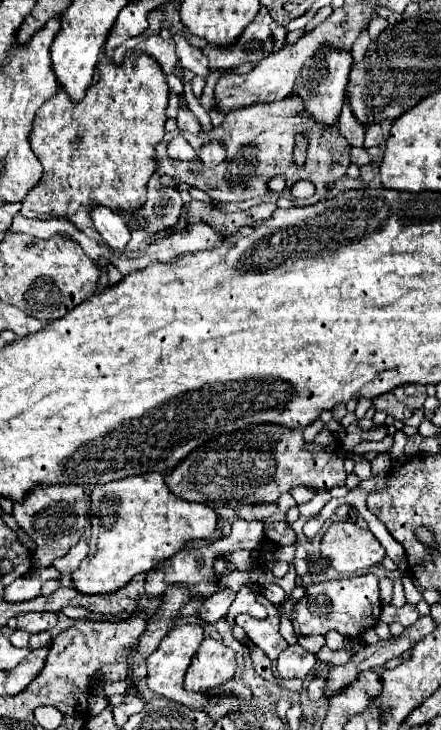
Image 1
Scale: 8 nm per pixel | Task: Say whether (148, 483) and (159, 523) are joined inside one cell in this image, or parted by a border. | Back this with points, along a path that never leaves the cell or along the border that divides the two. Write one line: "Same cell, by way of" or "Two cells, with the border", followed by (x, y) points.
Same cell, by way of (155, 520)

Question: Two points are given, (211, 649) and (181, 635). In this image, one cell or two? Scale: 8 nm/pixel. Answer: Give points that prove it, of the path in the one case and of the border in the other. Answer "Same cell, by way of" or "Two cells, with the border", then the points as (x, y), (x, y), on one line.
Two cells, with the border (204, 638), (185, 674), (184, 687), (189, 692), (207, 695)

